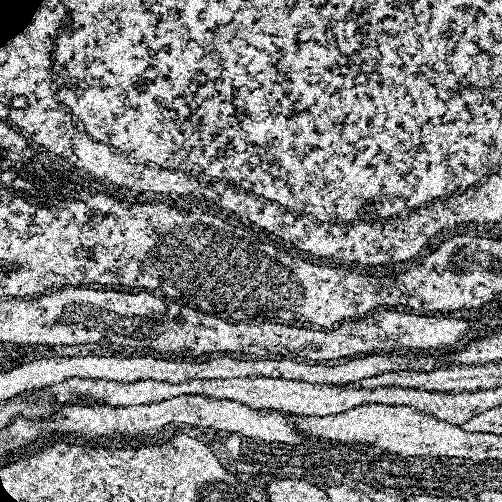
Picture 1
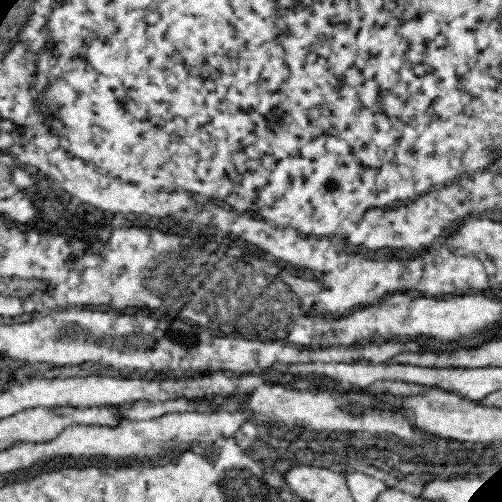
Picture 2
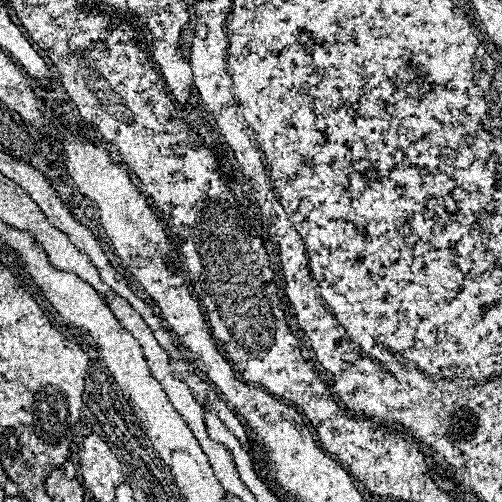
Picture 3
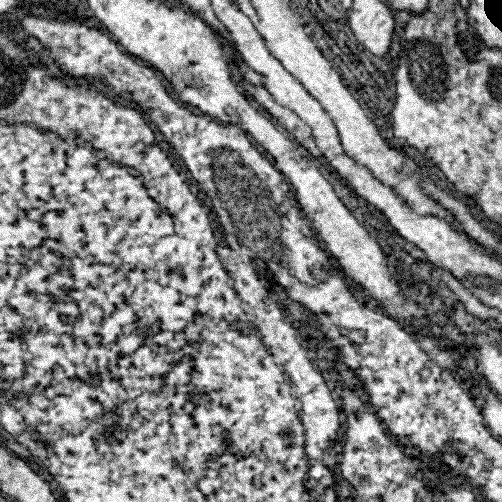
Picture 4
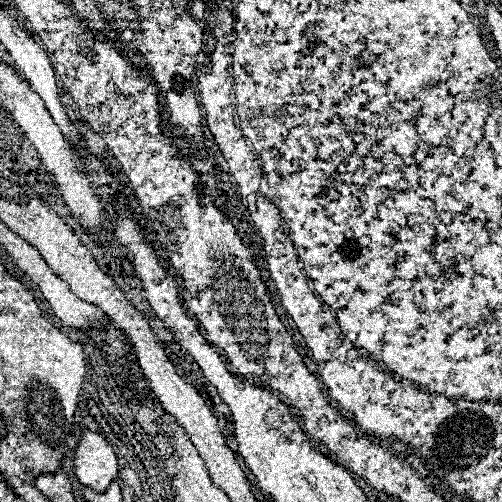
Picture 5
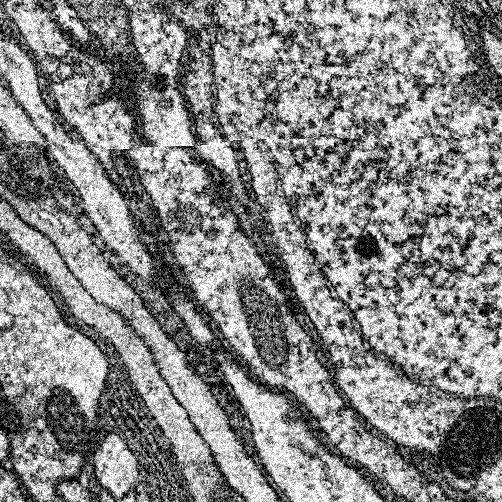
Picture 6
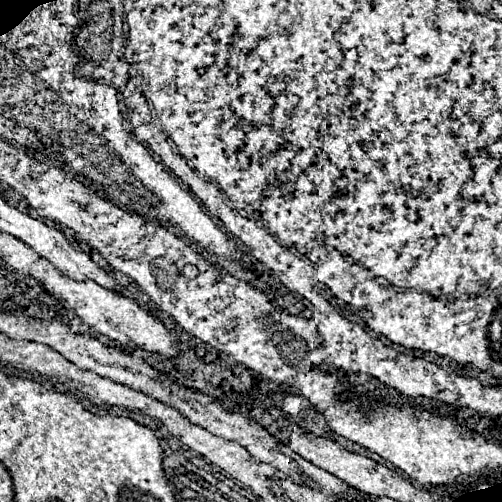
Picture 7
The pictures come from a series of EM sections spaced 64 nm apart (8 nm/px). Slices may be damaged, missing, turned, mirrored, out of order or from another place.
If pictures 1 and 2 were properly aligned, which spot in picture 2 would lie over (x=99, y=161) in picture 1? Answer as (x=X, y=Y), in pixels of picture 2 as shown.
(x=88, y=179)

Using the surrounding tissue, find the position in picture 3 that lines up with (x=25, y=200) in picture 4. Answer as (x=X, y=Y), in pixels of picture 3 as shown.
(x=476, y=318)

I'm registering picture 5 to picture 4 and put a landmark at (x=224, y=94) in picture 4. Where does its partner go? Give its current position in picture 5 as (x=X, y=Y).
(x=246, y=404)

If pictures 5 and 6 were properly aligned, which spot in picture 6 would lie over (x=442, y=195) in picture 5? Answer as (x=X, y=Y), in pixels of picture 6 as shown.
(x=460, y=194)

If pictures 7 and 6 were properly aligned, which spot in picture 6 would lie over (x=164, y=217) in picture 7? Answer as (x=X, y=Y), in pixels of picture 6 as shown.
(x=211, y=172)

